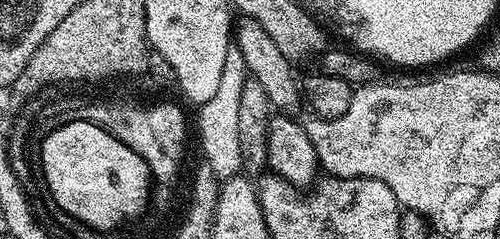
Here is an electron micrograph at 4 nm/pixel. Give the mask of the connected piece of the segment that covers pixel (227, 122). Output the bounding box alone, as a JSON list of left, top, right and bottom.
[198,43,248,179]

